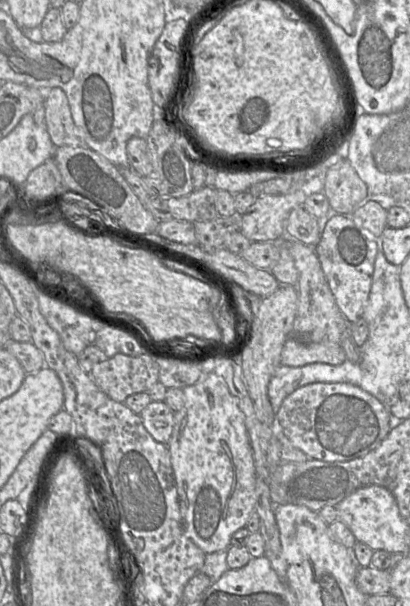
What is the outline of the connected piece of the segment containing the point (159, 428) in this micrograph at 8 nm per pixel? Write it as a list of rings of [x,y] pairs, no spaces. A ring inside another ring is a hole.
[[[152,400],[139,415],[151,436],[167,445],[173,431],[174,411],[164,402]]]

